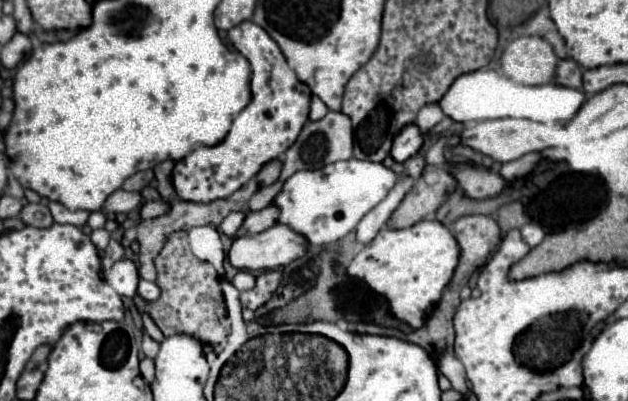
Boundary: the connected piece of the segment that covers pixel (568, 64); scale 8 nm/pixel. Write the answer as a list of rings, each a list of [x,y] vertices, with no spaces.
[[[570,58],[560,60],[556,80],[558,80],[558,84],[570,84],[570,88],[582,88],[582,70]]]

